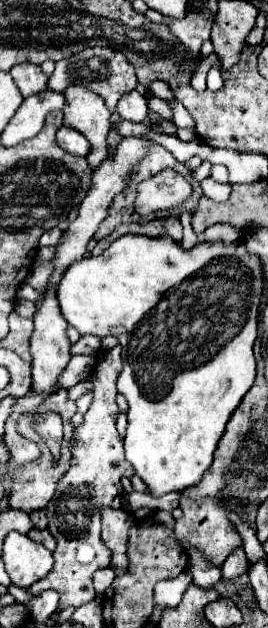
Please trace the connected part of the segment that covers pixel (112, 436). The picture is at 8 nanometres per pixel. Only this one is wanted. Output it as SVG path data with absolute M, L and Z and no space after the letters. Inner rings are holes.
M114 347L114 349L108 349L104 353L104 359L100 359L96 363L96 369L94 369L94 375L96 379L92 381L94 383L94 401L90 405L90 409L86 411L84 415L84 423L74 431L74 443L72 443L72 457L74 457L74 463L70 467L70 471L58 481L58 487L56 487L56 493L52 497L52 501L48 503L48 531L56 537L58 541L58 547L54 549L54 567L52 571L42 577L38 583L34 583L28 591L32 595L38 595L46 589L54 589L60 593L60 605L58 609L66 609L68 605L74 605L74 607L80 607L82 603L88 603L92 599L96 599L96 591L92 587L92 575L94 571L98 569L106 569L110 565L110 551L104 547L102 539L100 539L100 527L102 527L102 515L98 513L100 509L104 507L122 507L122 483L120 479L124 475L134 475L134 469L132 465L128 465L126 457L124 457L124 447L122 447L122 439L116 431L116 417L120 415L120 407L116 403L116 379L122 371L122 355L120 355L120 347Z

